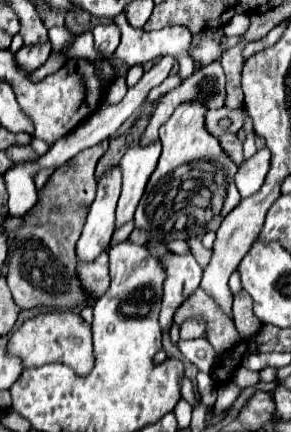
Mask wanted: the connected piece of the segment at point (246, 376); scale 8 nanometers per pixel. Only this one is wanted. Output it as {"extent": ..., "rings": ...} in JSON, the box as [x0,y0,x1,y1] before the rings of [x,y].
{"extent":[232,366,258,388],"rings":[[[239,366],[234,372],[232,382],[236,382],[240,388],[244,388],[244,386],[254,386],[254,384],[258,382],[258,374],[247,370],[244,366]]]}

